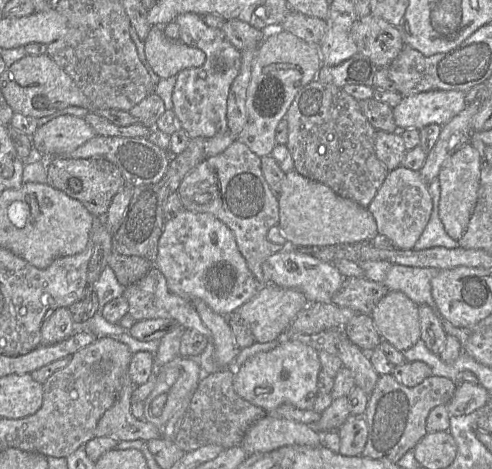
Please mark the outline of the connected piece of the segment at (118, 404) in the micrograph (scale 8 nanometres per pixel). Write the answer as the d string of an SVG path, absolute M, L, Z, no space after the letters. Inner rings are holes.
M127 374L123 377L120 395L113 406L100 418L94 431L96 437L110 437L116 441L143 440L162 437L162 430L152 423L136 419L131 412L134 383Z

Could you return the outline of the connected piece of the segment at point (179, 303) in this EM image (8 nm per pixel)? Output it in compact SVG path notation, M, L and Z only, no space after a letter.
M154 265L143 278L126 286L123 296L128 301L128 314L135 321L156 318L171 319L184 329L196 330L207 338L210 337L210 330L201 320L193 302L171 293L164 275Z

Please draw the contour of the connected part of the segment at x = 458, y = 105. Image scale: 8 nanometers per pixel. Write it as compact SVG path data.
M431 90L404 97L393 108L393 116L399 131L420 130L430 124L445 125L466 105L462 91Z

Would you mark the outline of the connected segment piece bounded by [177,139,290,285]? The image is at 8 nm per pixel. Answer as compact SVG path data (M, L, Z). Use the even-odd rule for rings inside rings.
M236 139L223 152L206 157L194 167L183 178L177 192L184 209L210 213L233 232L253 276L261 285L267 284L262 264L269 256L288 249L290 244L288 241L285 245L275 244L267 238L269 229L279 225L279 202L264 178L261 158Z

